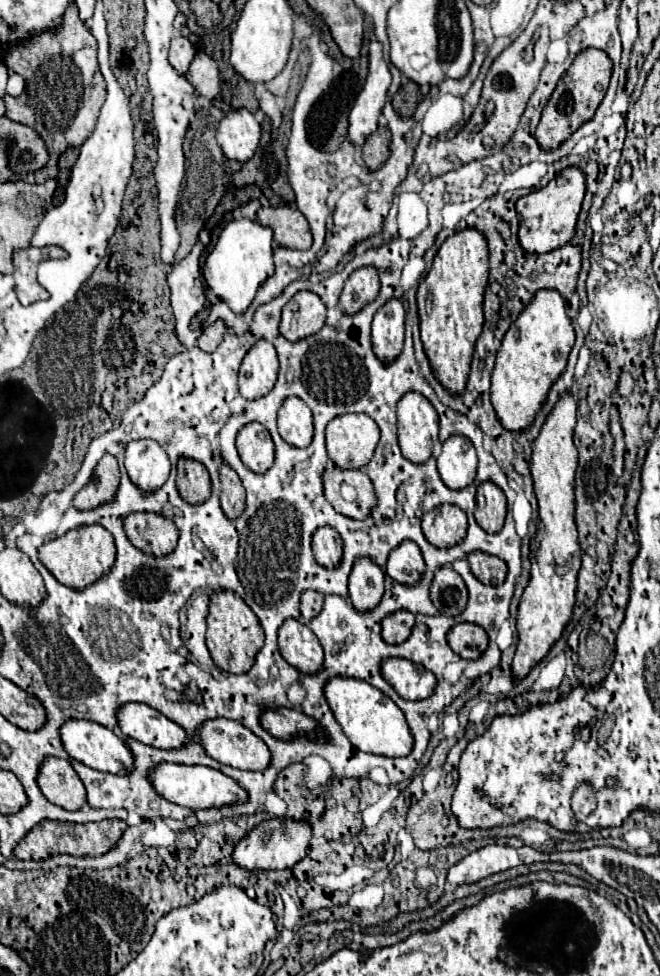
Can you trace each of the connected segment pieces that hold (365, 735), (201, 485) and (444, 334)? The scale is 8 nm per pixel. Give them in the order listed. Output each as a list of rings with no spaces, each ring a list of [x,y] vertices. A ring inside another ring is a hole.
[[[333,676],[325,682],[323,694],[345,736],[359,750],[391,758],[407,756],[411,752],[413,736],[409,732],[409,726],[405,724],[405,714],[397,708],[397,704],[393,704],[393,700],[389,700],[389,696],[379,692],[371,684],[349,676]]]
[[[181,456],[177,462],[177,488],[185,500],[197,504],[211,496],[211,480],[207,468],[193,460]]]
[[[465,228],[465,230],[455,232],[453,236],[449,236],[441,244],[441,248],[437,250],[437,254],[433,258],[431,270],[419,282],[419,288],[417,288],[417,304],[419,304],[419,318],[421,318],[421,340],[423,340],[425,352],[429,356],[429,362],[431,362],[433,372],[439,378],[439,382],[455,394],[465,390],[473,348],[475,348],[475,342],[477,342],[481,328],[483,328],[483,292],[485,292],[485,286],[487,286],[487,276],[489,276],[487,240],[477,228]],[[429,292],[433,294],[431,296],[433,306],[431,306],[431,312],[427,314],[425,298],[427,298]]]

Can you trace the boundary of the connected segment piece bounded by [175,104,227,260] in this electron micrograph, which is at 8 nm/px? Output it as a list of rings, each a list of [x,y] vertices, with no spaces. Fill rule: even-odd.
[[[205,104],[195,112],[195,120],[191,120],[189,130],[185,134],[185,142],[183,142],[183,150],[185,150],[185,188],[181,192],[181,200],[179,200],[179,208],[177,208],[177,228],[181,234],[181,246],[177,250],[177,260],[185,258],[193,244],[197,242],[199,230],[203,228],[203,222],[213,214],[215,206],[219,204],[221,196],[227,190],[227,184],[223,182],[223,162],[225,156],[215,140],[215,130],[217,130],[217,120],[221,120],[223,110],[213,106],[213,104]]]

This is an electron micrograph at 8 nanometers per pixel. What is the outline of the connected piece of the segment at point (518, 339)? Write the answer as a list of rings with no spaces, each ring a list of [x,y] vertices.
[[[537,290],[533,300],[509,326],[491,374],[491,402],[503,428],[517,432],[529,426],[537,408],[545,402],[551,384],[565,370],[573,342],[575,332],[567,314],[565,298],[557,290]]]

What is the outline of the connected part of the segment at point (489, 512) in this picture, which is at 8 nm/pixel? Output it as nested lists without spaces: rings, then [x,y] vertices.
[[[483,482],[477,488],[477,508],[475,508],[475,520],[477,524],[493,534],[501,530],[501,524],[505,522],[507,514],[507,498],[503,490],[493,482]]]

